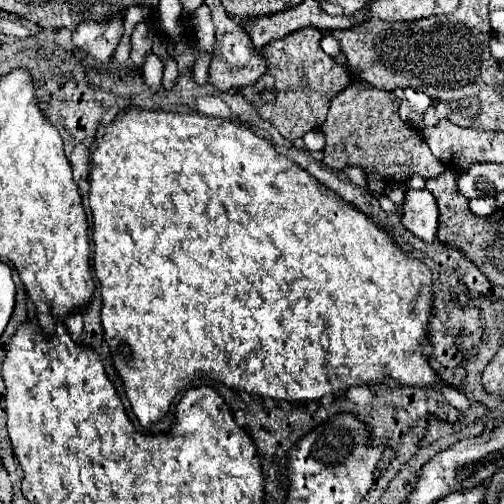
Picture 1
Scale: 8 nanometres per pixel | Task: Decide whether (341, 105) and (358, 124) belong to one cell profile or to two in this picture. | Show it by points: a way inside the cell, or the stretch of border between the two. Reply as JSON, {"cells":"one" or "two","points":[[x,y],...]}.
{"cells":"one","points":[[354,110]]}

